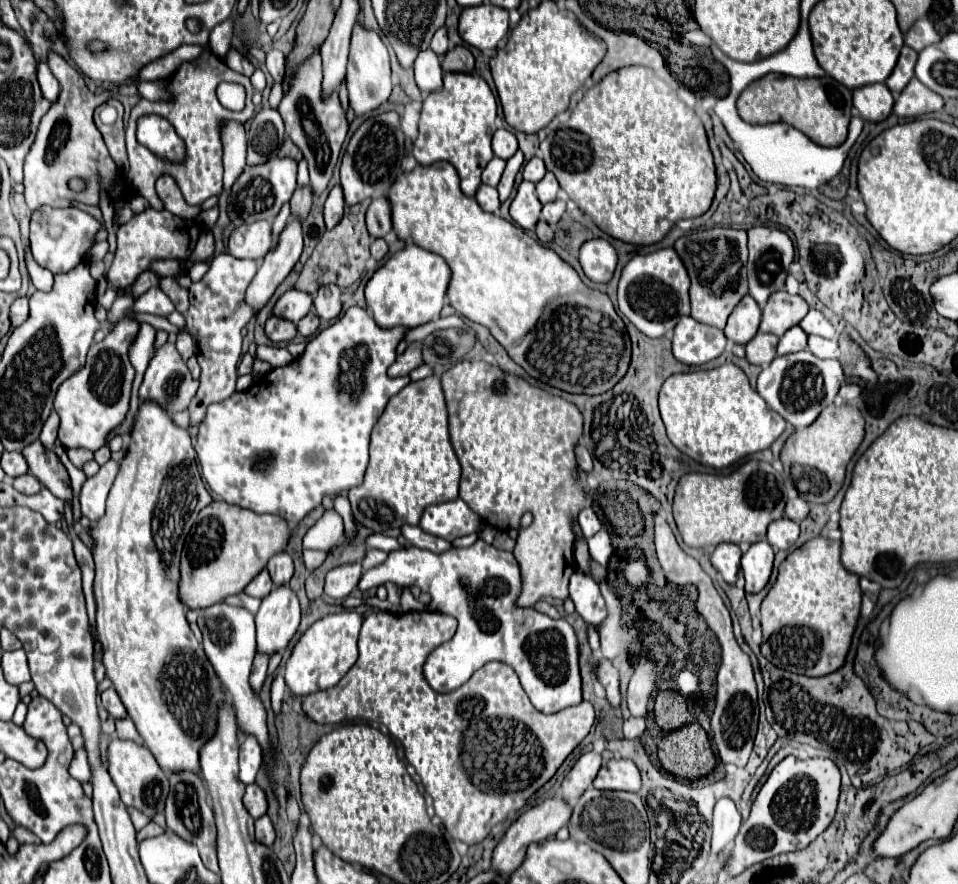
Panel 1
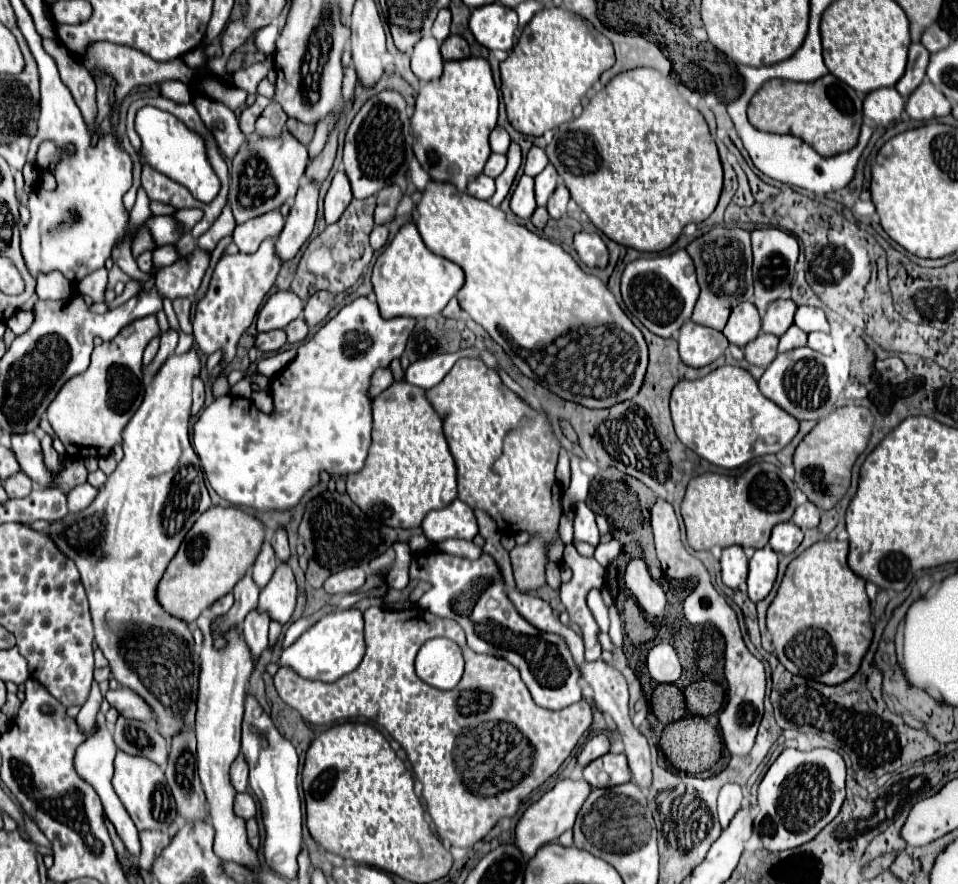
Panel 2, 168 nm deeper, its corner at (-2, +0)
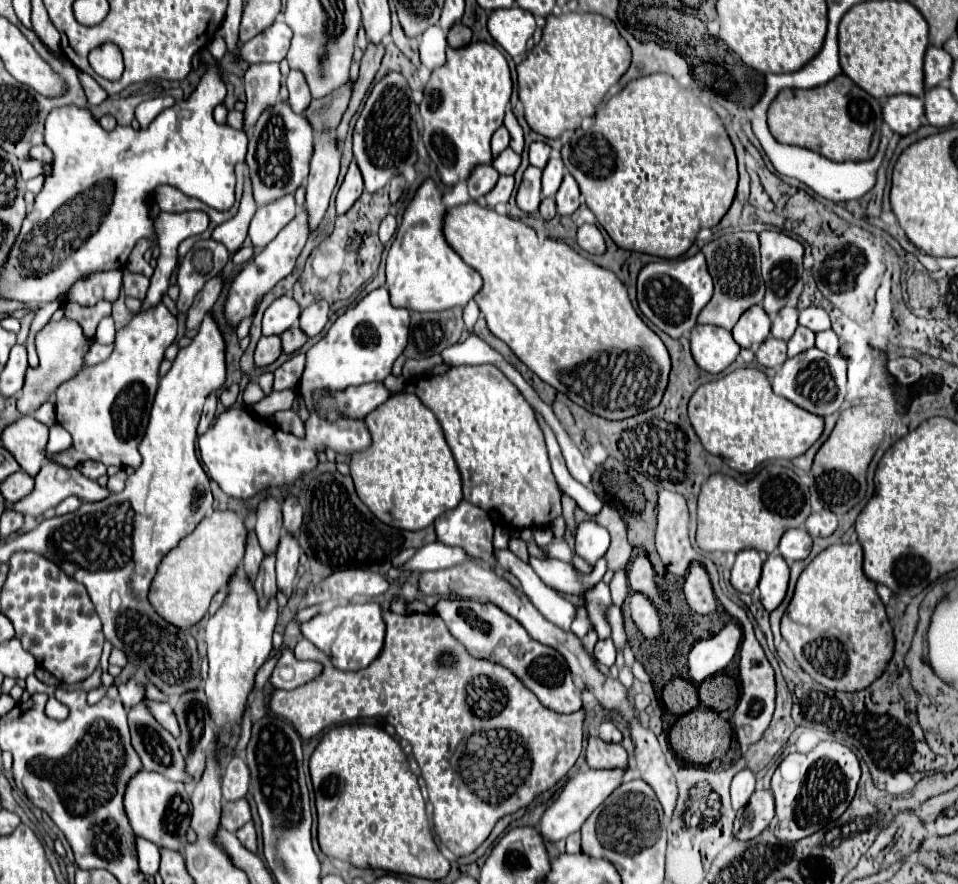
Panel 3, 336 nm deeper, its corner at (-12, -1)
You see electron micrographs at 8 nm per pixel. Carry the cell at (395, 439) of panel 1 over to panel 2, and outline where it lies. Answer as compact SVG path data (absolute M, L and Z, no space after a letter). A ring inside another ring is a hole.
M402 381L392 383L390 389L372 399L372 421L372 445L366 465L362 471L346 477L346 493L370 519L382 525L404 529L420 527L428 511L442 509L456 499L456 465L442 433L442 419L424 397L424 389Z

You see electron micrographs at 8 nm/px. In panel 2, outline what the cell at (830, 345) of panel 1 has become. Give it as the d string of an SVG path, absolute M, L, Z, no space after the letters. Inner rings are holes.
M810 333L808 335L808 347L816 349L816 351L820 351L824 355L830 355L834 351L832 339L830 339L828 333Z

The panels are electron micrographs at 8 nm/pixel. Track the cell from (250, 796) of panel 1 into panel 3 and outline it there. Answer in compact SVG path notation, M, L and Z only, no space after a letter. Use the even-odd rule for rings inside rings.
M246 798L236 800L236 802L226 802L222 806L222 828L224 830L240 830L246 822L252 820L252 812L250 812L250 804Z

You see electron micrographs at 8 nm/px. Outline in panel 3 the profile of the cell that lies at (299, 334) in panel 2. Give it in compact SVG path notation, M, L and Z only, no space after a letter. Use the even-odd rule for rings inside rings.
M294 324L292 328L288 328L288 332L284 332L280 338L282 338L282 350L284 350L286 354L294 354L294 352L300 350L300 348L306 344L306 340L308 340L308 336L304 336L304 332L300 330L298 324Z

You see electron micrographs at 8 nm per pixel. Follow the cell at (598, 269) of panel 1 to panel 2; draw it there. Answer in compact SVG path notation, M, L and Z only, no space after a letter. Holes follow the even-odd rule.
M580 231L574 235L574 249L582 263L588 267L606 267L608 265L608 249L598 233Z

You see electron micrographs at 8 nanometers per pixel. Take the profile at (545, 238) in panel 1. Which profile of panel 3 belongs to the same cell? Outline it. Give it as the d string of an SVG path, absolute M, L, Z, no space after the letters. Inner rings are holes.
M544 198L540 208L538 208L538 212L540 212L540 216L544 220L552 220L556 216L556 202L554 202L554 198Z

